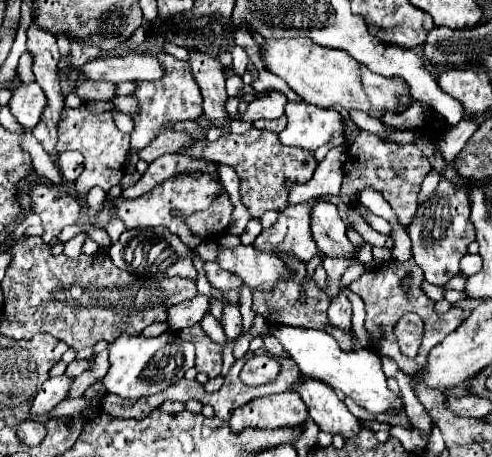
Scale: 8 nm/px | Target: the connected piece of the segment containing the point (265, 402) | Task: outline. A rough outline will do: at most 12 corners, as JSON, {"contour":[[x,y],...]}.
{"contour":[[298,393],[254,399],[232,413],[236,433],[248,427],[298,427],[308,407]]}

